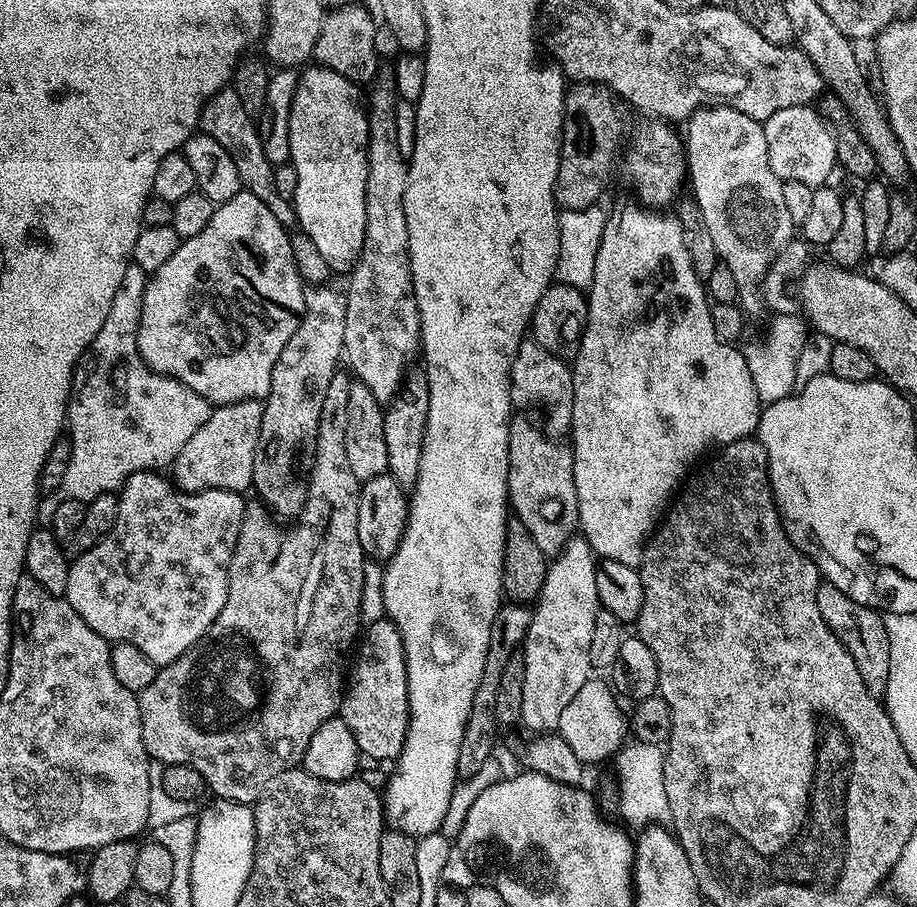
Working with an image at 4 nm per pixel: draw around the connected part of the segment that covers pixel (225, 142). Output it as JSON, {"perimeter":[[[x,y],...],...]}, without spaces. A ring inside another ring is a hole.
{"perimeter":[[[232,86],[221,88],[204,103],[198,128],[203,135],[214,138],[214,142],[220,143],[221,146],[226,146],[226,150],[234,158],[235,168],[238,169],[241,189],[254,194],[254,198],[262,198],[262,202],[272,211],[274,218],[278,218],[281,226],[289,230],[295,229],[296,205],[292,200],[282,198],[282,194],[278,194],[278,186],[274,186],[276,169],[262,151],[262,138],[257,121],[246,114],[245,107]]]}

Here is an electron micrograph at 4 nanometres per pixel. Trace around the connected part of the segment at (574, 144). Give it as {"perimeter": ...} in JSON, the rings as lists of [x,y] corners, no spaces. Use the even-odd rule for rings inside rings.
{"perimeter":[[[576,82],[564,93],[564,135],[560,138],[560,165],[556,179],[556,203],[561,209],[582,210],[597,203],[608,188],[612,167],[617,167],[621,151],[620,135],[624,132],[624,112],[615,92],[603,84]]]}

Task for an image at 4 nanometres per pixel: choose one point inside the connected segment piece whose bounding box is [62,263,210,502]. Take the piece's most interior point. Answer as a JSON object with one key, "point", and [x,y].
{"point":[123,417]}

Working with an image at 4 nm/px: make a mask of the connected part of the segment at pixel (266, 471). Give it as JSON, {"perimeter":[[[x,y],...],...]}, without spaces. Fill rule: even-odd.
{"perimeter":[[[312,286],[304,294],[304,313],[298,330],[290,334],[290,342],[282,346],[274,374],[270,374],[270,390],[263,401],[264,413],[260,440],[254,454],[252,488],[273,517],[296,516],[304,511],[308,497],[307,479],[316,461],[318,426],[322,418],[322,401],[326,386],[338,371],[344,351],[346,330],[346,296],[329,286]]]}

